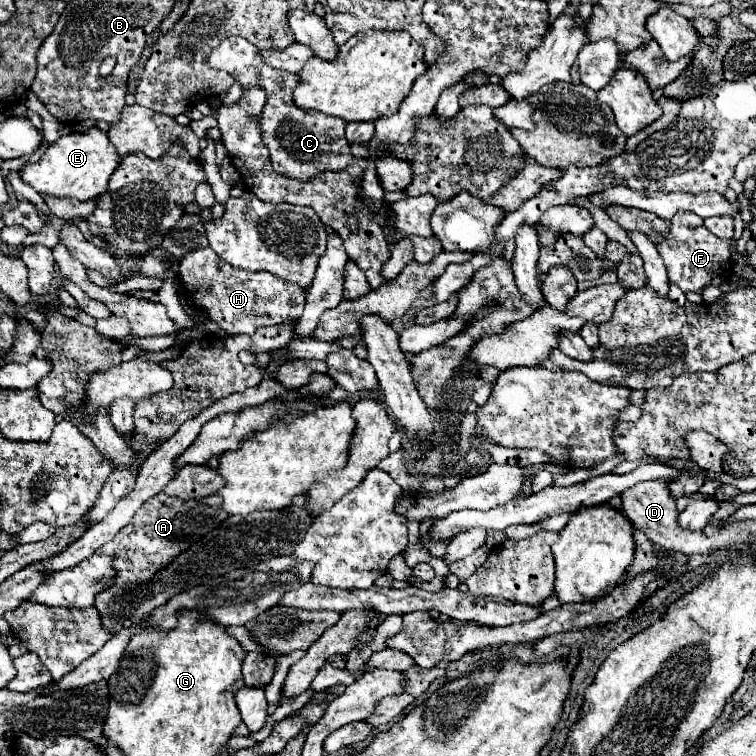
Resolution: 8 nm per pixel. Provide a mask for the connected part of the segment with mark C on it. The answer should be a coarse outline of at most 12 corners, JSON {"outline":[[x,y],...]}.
{"outline":[[228,38],[208,64],[268,100],[272,168],[308,182],[350,164],[344,120],[292,104],[298,76]]}

